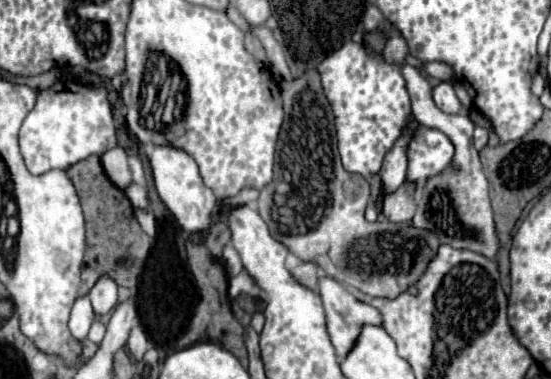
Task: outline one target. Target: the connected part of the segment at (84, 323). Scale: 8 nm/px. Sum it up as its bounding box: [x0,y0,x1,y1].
[69,296,95,340]

